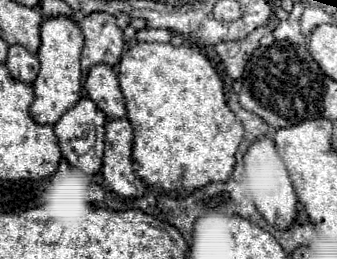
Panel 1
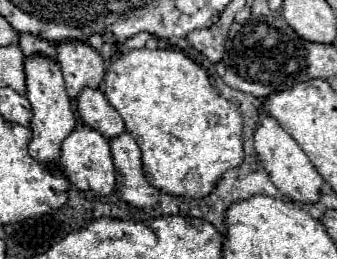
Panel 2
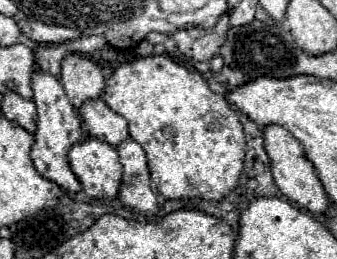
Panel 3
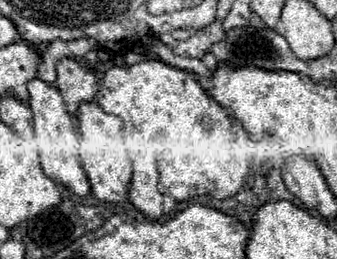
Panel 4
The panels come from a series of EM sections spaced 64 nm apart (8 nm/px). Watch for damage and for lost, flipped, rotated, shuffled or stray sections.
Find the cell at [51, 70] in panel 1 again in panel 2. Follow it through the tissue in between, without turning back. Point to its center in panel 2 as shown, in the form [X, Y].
[52, 121]

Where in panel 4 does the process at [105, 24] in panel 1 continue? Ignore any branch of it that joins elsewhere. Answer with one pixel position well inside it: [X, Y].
[76, 83]

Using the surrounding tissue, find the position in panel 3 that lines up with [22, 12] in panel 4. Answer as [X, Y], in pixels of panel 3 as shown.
[29, 12]

